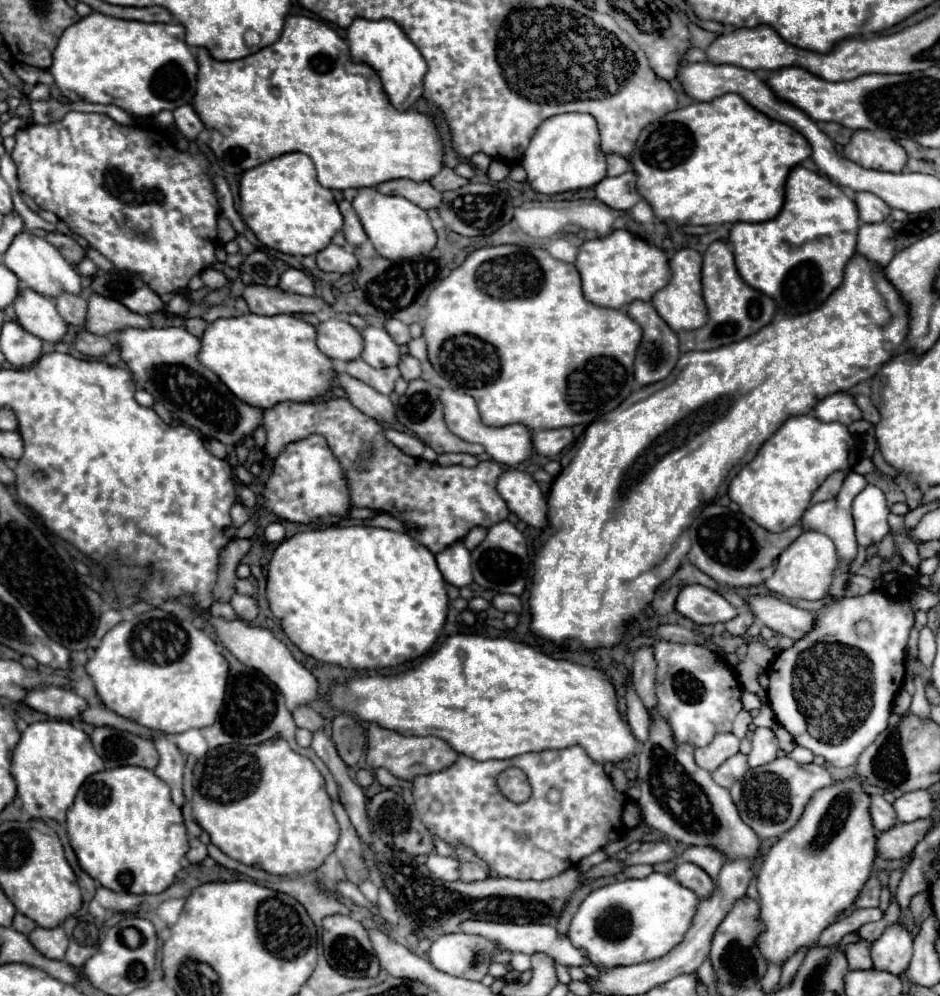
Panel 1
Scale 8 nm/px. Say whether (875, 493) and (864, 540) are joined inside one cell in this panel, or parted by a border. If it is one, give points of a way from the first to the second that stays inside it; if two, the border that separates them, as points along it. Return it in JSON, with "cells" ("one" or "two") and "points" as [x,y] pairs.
{"cells":"one","points":[[863,527]]}

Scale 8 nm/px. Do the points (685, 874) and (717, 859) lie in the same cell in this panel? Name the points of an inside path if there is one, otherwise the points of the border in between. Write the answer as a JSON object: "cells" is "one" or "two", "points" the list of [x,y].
{"cells":"two","points":[[680,860],[684,862],[692,862],[693,864],[700,866],[700,868],[702,868],[711,878],[713,878],[713,881],[715,881]]}

